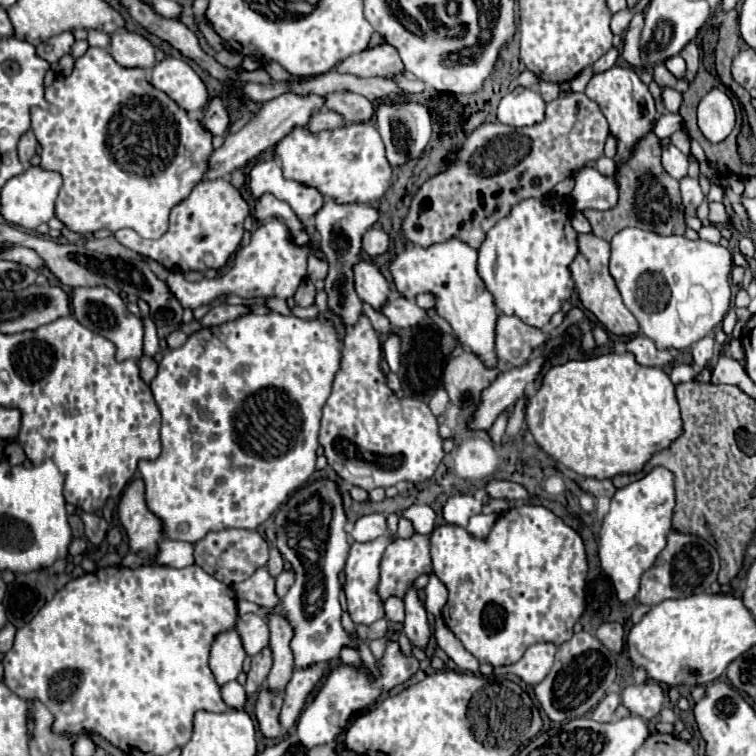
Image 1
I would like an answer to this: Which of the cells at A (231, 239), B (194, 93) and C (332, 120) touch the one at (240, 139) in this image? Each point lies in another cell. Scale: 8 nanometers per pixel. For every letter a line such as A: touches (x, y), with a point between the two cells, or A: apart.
A: touches (216, 178)
B: apart
C: touches (312, 114)

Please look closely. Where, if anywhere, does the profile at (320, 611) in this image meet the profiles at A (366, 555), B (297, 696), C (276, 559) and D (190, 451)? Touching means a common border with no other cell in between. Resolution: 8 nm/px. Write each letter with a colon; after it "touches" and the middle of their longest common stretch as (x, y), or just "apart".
A: touches (346, 556)
B: touches (308, 667)
C: touches (280, 552)
D: touches (289, 497)

